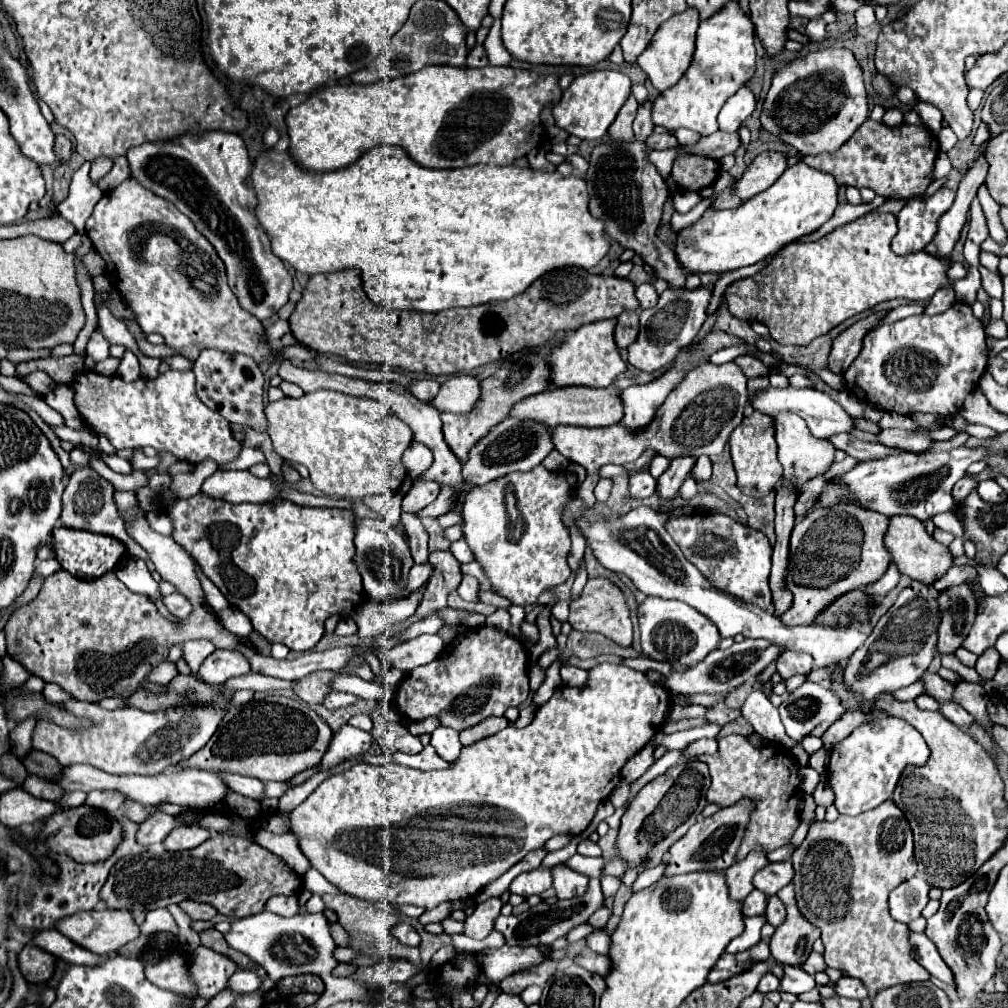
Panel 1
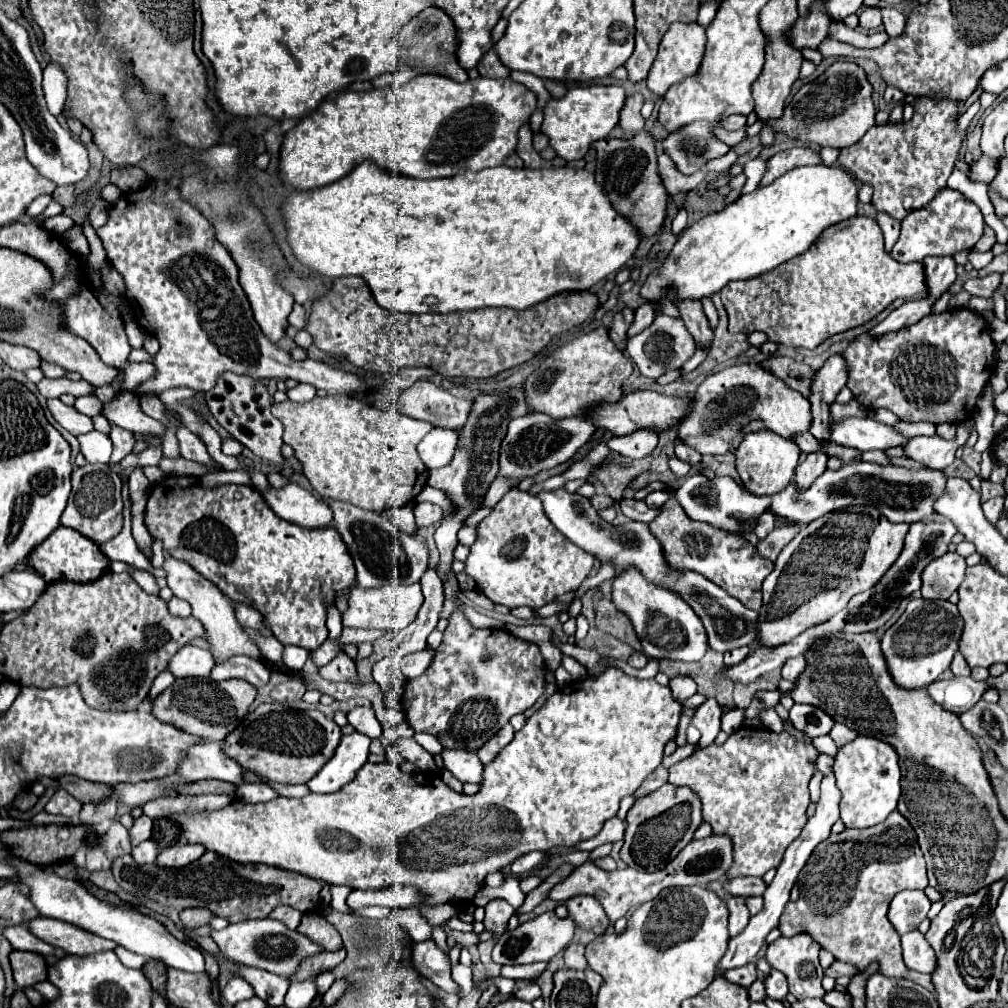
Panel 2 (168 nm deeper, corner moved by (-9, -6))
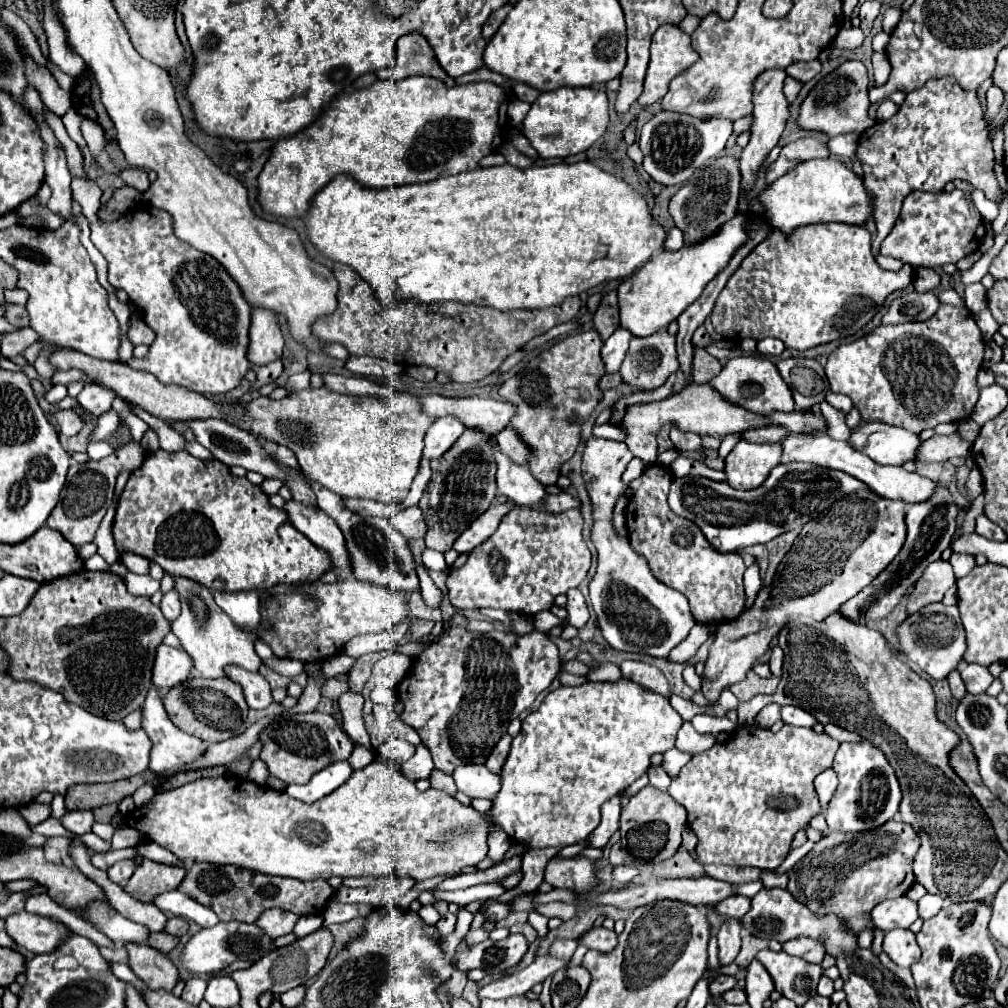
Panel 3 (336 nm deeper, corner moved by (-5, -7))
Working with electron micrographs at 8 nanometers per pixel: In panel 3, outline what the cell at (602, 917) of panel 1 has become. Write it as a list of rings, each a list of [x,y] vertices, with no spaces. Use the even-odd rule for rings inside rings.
[[[494,902],[494,904],[490,904],[490,906],[484,910],[484,918],[486,918],[486,922],[500,922],[502,918],[508,916],[508,912],[510,912],[510,906],[508,906],[508,904],[498,904],[498,902]]]

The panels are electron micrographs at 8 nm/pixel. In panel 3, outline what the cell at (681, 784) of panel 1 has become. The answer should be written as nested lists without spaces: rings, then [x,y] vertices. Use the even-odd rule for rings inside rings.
[[[644,786],[638,794],[634,794],[620,814],[622,848],[636,864],[662,862],[672,858],[680,848],[682,842],[680,834],[684,828],[686,828],[686,808],[674,802],[674,798],[670,798],[668,792],[662,792],[654,786]]]

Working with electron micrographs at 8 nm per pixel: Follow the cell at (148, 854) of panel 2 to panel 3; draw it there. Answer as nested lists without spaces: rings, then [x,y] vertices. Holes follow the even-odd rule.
[[[120,860],[108,870],[108,876],[110,876],[112,882],[124,884],[124,880],[128,880],[134,874],[134,868],[136,868],[134,860]]]

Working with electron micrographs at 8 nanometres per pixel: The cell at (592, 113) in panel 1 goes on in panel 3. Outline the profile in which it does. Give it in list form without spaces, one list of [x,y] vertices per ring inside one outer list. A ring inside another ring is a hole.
[[[570,88],[544,92],[530,106],[522,122],[522,132],[530,140],[540,158],[566,158],[588,150],[608,126],[608,98],[602,90],[594,88]]]

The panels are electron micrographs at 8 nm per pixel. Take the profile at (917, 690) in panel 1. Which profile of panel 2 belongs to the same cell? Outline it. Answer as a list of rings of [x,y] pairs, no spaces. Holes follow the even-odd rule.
[[[954,677],[948,681],[934,681],[926,687],[926,691],[938,705],[942,703],[944,709],[960,715],[968,711],[974,703],[978,703],[982,693],[986,691],[986,685],[976,683],[972,677],[966,679]]]

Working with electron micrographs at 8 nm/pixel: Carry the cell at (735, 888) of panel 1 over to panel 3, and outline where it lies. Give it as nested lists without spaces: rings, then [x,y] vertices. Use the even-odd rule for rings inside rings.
[[[726,920],[722,924],[722,928],[718,930],[718,958],[722,962],[722,966],[728,966],[736,960],[738,952],[740,952],[740,920]]]

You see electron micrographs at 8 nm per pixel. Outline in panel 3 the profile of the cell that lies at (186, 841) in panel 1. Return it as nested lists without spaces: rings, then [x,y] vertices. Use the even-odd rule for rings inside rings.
[[[144,860],[138,864],[134,876],[126,882],[124,892],[144,904],[152,904],[158,894],[176,890],[184,876],[186,870],[180,866],[164,866]]]

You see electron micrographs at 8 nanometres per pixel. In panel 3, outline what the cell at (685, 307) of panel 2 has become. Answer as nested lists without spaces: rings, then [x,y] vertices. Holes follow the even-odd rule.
[[[696,348],[694,350],[694,382],[696,384],[706,384],[710,378],[714,378],[722,370],[722,364],[712,358],[706,350]]]

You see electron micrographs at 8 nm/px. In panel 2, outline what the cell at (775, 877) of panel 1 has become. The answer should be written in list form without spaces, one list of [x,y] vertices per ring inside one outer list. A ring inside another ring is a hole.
[[[736,877],[736,879],[730,879],[730,885],[728,885],[728,891],[730,895],[744,895],[744,897],[750,897],[750,895],[762,895],[766,891],[766,883],[762,877]]]

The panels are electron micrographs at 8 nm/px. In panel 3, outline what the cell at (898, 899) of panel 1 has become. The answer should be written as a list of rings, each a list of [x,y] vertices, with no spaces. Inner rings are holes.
[[[906,896],[884,900],[870,912],[870,918],[876,928],[888,932],[894,928],[910,928],[910,924],[918,918],[916,902],[908,900]]]

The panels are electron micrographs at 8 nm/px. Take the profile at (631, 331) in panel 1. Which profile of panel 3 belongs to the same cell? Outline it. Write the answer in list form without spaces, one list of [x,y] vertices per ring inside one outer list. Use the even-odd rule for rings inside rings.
[[[616,290],[602,296],[598,310],[594,312],[594,328],[600,334],[602,340],[606,340],[616,328],[618,328],[618,302],[616,302]]]

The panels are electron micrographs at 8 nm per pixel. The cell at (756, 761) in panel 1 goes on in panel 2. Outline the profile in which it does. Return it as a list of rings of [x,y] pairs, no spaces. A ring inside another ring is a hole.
[[[742,727],[736,733],[732,733],[724,745],[712,743],[710,747],[690,755],[688,759],[672,765],[668,769],[668,781],[672,785],[686,785],[692,787],[698,797],[702,799],[702,817],[712,825],[714,833],[726,833],[732,837],[734,843],[734,863],[728,877],[746,877],[756,875],[762,877],[768,869],[778,867],[786,847],[800,835],[804,829],[808,815],[808,781],[814,773],[814,761],[818,757],[818,751],[810,741],[796,741],[790,733],[774,733],[770,729],[750,729]]]

